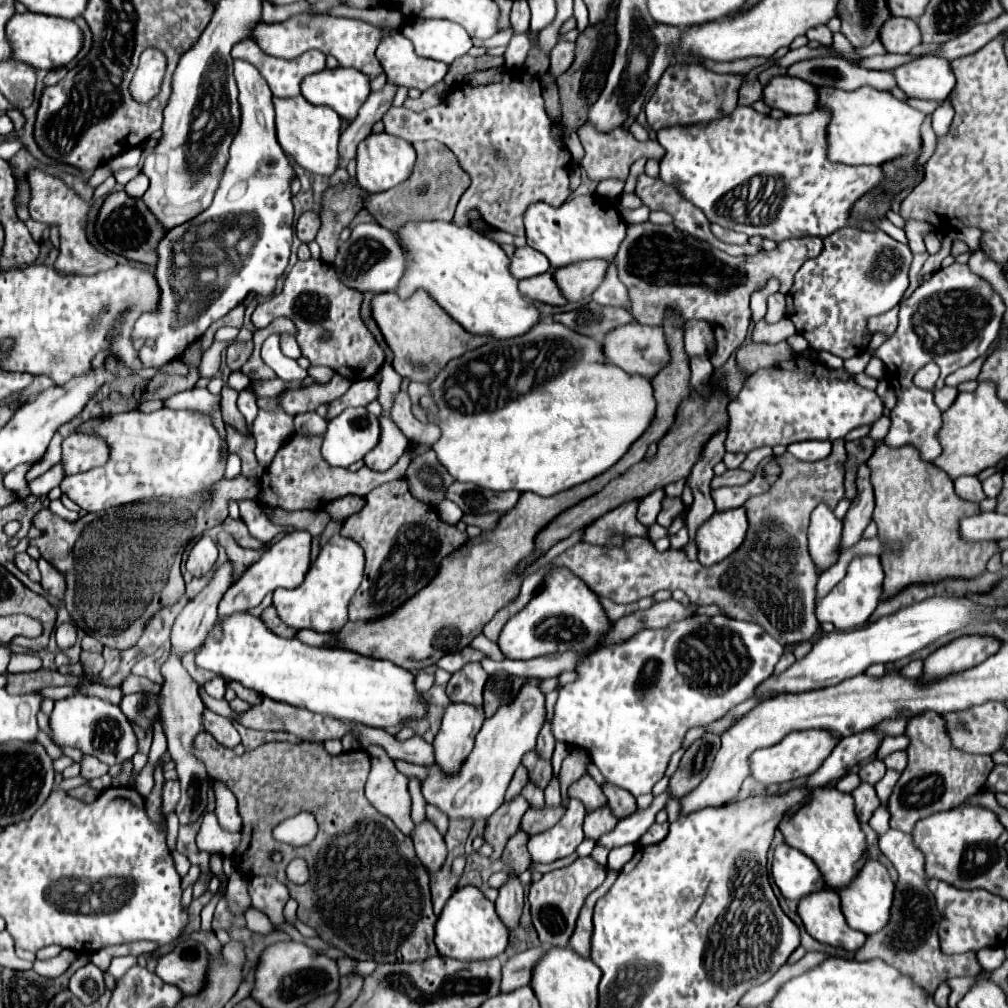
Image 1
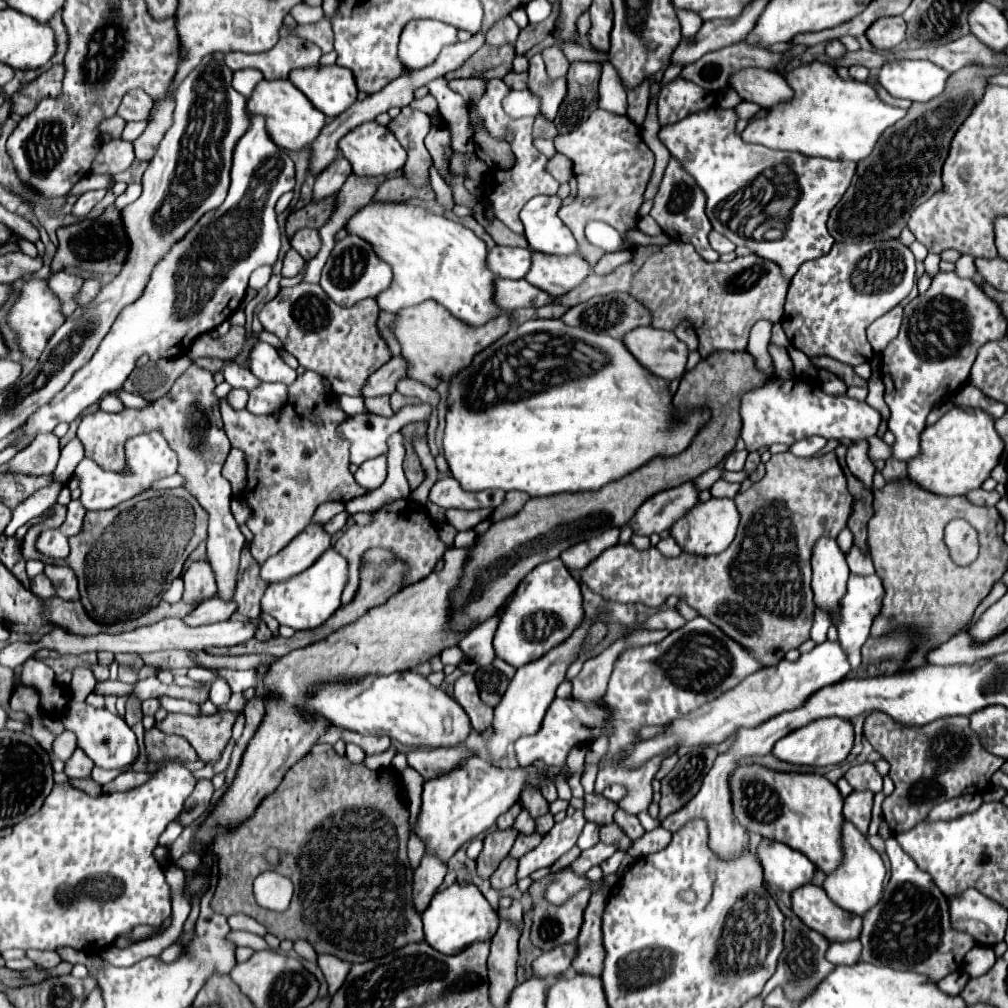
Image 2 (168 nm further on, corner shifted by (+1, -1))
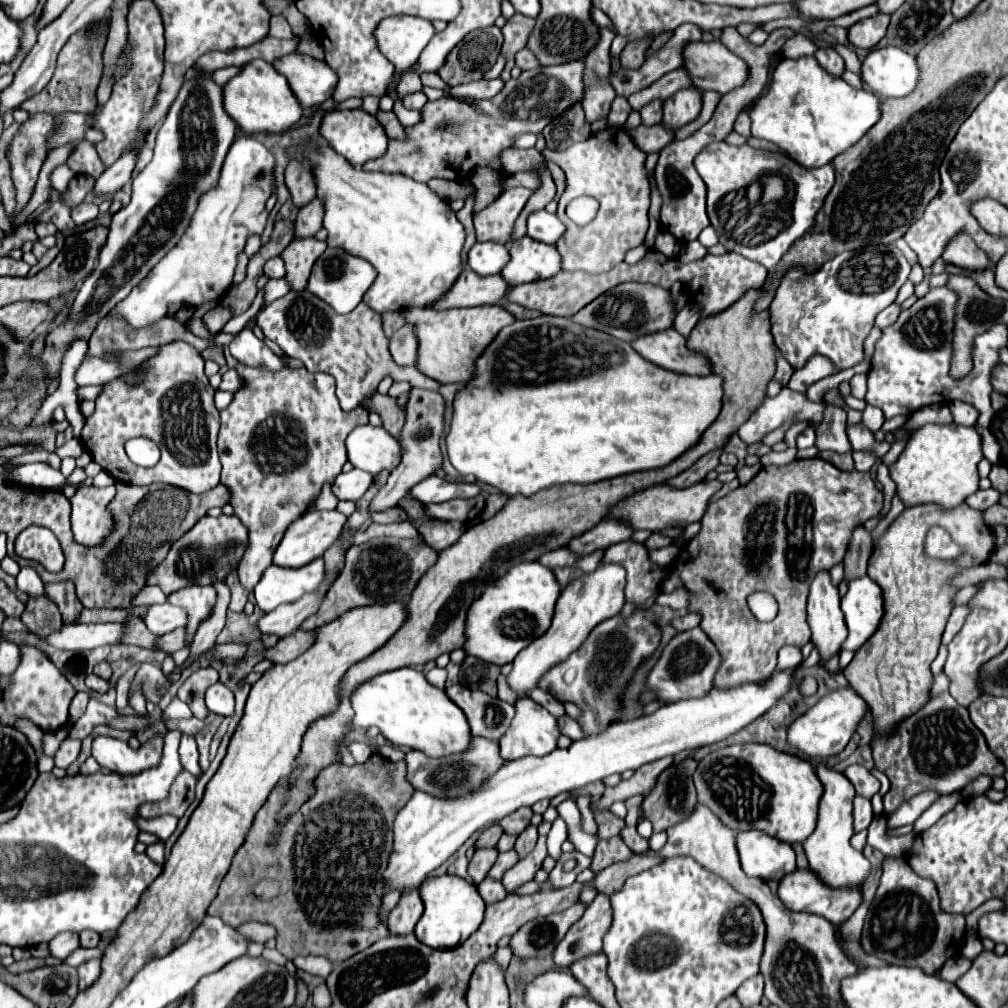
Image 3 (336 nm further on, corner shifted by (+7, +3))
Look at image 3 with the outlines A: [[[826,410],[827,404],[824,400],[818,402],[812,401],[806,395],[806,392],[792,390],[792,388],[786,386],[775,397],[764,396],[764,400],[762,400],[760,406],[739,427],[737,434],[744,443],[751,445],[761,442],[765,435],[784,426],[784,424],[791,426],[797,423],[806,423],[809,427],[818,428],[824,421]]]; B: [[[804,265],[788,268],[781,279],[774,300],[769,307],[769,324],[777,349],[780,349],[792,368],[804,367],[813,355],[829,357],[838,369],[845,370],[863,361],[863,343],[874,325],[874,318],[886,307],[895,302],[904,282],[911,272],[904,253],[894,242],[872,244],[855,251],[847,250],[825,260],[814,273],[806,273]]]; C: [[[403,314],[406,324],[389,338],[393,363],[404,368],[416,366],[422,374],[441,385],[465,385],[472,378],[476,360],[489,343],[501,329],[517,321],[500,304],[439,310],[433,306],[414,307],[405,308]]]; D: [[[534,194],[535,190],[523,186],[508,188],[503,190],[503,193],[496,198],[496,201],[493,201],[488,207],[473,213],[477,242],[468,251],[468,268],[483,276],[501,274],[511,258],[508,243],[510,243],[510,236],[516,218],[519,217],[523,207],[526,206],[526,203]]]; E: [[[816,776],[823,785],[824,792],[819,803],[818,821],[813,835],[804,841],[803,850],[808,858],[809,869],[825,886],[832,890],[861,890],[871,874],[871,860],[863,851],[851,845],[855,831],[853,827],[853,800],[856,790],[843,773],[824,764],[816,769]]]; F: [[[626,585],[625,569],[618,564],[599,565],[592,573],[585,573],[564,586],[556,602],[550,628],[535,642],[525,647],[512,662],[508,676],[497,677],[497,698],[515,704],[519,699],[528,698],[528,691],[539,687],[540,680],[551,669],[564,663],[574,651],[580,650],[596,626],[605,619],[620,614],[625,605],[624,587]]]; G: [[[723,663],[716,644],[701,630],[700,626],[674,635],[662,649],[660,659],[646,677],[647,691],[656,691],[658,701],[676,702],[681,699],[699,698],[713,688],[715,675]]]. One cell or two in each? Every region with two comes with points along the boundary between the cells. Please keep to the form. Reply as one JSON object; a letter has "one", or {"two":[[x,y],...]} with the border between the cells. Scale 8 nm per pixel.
{"A":"one","B":"one","C":{"two":[[406,323],[412,327],[412,333],[416,339],[415,365]]},"D":{"two":[[477,242],[492,240],[507,244]]},"E":"one","F":{"two":[[506,676],[506,683],[518,700]]},"G":"one"}

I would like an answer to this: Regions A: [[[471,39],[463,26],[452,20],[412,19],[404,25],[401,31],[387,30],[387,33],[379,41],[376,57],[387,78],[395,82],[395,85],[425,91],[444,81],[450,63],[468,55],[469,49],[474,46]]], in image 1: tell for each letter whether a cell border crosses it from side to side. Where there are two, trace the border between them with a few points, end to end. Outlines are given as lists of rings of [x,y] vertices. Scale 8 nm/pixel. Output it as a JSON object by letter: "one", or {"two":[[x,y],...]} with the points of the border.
{"A":{"two":[[399,31],[411,42],[414,51],[418,55],[439,60],[449,65]]}}

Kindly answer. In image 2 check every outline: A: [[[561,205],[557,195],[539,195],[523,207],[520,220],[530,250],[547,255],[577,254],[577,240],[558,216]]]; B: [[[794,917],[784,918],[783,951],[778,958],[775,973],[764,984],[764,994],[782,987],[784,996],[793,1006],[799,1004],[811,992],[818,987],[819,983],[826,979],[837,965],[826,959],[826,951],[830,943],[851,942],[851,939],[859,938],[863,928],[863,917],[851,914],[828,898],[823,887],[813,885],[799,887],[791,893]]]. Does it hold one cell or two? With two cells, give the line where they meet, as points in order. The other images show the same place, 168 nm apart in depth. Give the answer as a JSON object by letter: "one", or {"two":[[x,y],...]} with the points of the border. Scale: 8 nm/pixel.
{"A":"one","B":{"two":[[795,916],[807,926],[820,932],[829,943]]}}

